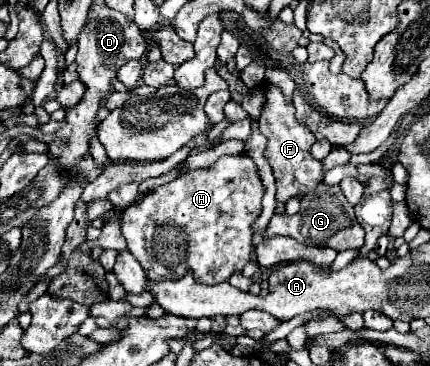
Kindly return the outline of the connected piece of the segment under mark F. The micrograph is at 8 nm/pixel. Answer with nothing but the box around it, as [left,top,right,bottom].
[258,83,322,203]

